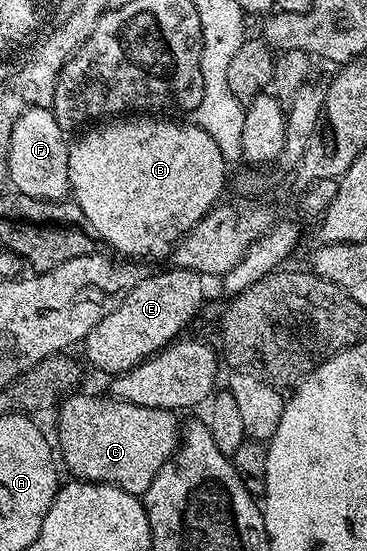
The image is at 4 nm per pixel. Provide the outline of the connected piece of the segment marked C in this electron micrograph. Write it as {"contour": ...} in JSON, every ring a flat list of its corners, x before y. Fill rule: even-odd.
{"contour":[[74,394,65,397,61,401,59,407,56,409,55,415,57,415,57,440,55,436,55,444,59,449,59,460,62,465,65,464,69,467,69,476,79,480,90,480,96,484,114,484,119,486,123,490,127,490,131,495,141,498,144,497,147,486,151,486,151,482,155,480,155,474,159,474,159,470,163,466,163,462,167,462,172,458,173,453,177,451,179,447,179,441,183,435,182,425,177,425,176,411,167,408,152,408,151,406,135,406,131,402,126,400,119,400,116,398,108,398,104,400,101,396,81,396,82,394]]}

